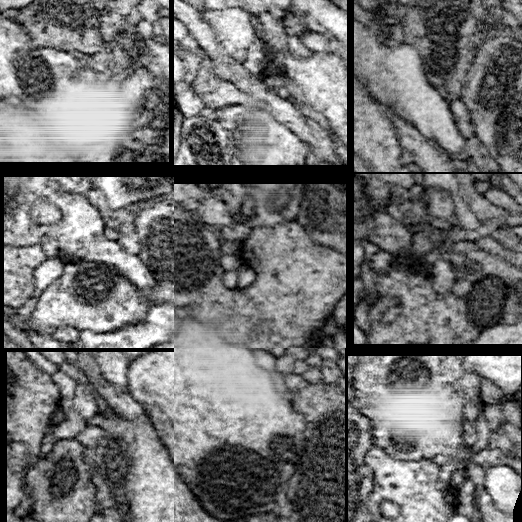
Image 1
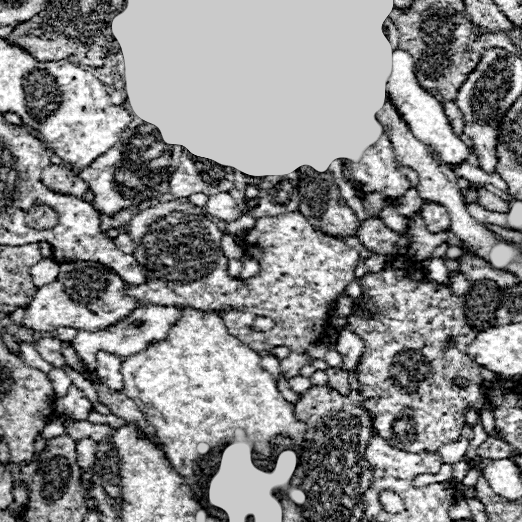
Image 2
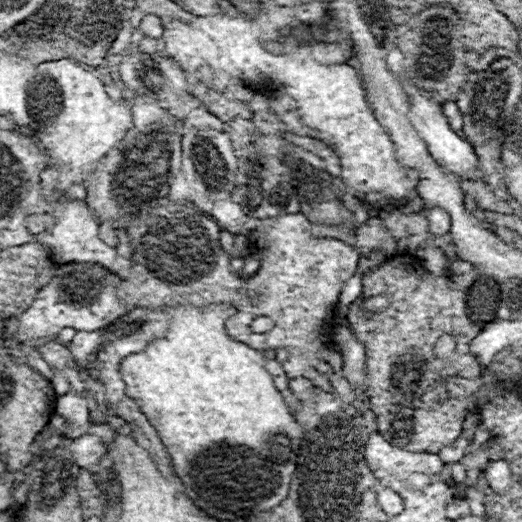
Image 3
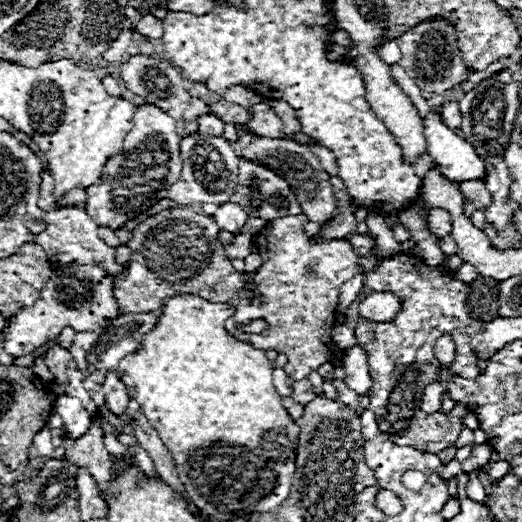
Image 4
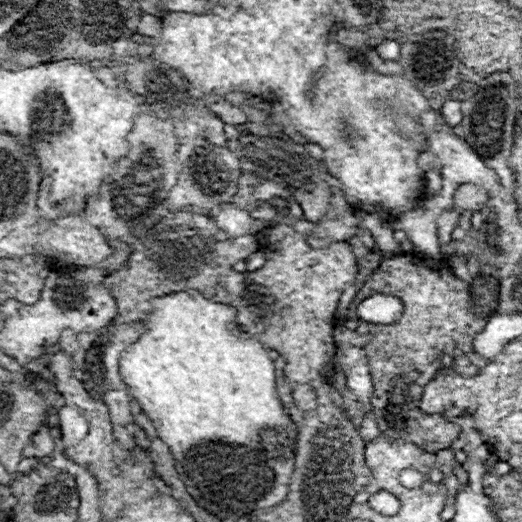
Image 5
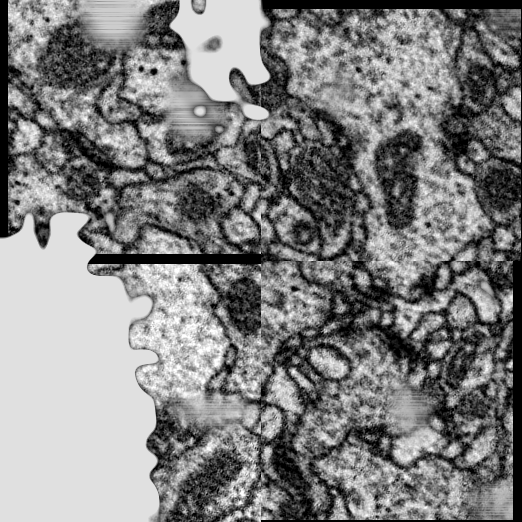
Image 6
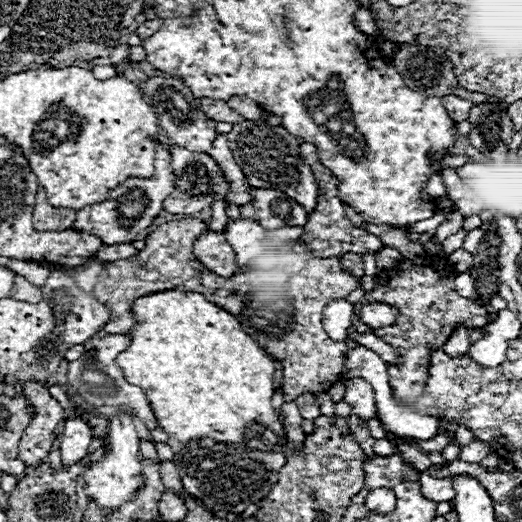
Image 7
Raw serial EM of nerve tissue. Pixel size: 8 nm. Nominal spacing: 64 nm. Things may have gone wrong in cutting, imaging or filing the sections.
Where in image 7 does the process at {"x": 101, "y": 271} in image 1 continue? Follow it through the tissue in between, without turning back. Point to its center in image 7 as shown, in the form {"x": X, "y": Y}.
{"x": 31, "y": 339}

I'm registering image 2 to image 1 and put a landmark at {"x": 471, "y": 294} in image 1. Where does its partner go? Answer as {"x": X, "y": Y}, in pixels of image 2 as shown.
{"x": 466, "y": 299}

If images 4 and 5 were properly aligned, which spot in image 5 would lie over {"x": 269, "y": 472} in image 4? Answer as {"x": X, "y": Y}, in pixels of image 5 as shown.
{"x": 269, "y": 472}

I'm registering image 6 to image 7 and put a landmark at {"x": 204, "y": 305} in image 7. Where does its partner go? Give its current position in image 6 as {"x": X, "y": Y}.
{"x": 196, "y": 272}

